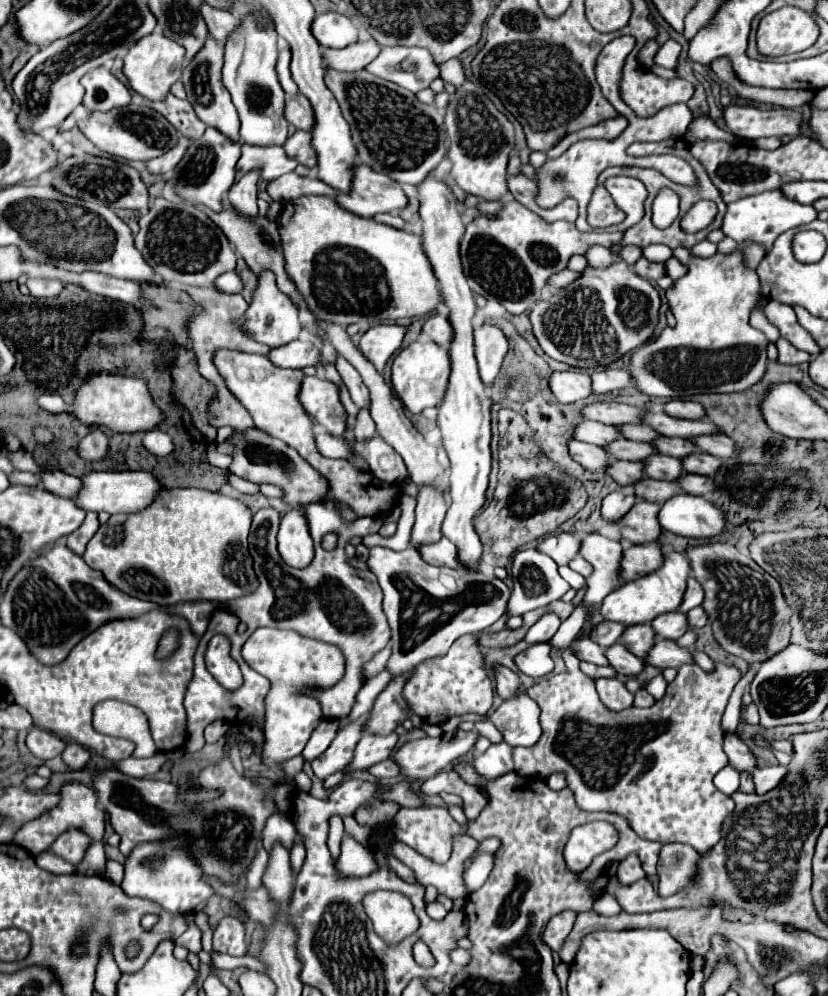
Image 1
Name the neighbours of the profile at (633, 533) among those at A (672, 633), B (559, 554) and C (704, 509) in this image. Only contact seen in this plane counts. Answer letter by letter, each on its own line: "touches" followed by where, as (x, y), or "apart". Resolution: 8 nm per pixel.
A: apart
B: apart
C: touches (657, 517)

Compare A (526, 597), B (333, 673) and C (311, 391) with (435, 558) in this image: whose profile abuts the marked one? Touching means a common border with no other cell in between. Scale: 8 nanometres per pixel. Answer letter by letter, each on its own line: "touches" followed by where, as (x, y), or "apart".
A: apart
B: apart
C: apart

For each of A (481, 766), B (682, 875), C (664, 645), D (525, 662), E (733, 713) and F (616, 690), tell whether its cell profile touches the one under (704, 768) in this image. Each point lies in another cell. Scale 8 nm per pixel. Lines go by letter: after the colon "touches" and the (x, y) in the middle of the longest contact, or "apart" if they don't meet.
A: touches (513, 757)
B: touches (683, 843)
C: touches (685, 663)
D: touches (543, 677)
E: touches (724, 710)
F: touches (604, 704)

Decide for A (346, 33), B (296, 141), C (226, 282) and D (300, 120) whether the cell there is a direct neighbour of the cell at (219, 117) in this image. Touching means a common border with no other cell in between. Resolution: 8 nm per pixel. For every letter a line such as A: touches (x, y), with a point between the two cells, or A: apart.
A: apart
B: apart
C: apart
D: apart

